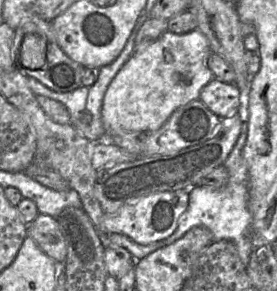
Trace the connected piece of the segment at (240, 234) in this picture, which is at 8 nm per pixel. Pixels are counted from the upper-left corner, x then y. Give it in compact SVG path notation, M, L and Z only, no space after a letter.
M242 121L240 134L231 152L229 153L228 157L223 163L224 167L227 169L228 174L229 174L228 183L222 188L210 188L210 187L205 187L205 186L192 187L188 191L189 192L188 207L186 211L184 212L184 214L180 217L177 228L172 235L170 235L164 240L153 242L147 245L141 245L141 244L136 243L135 241L133 241L126 235L112 233L112 234L109 234L109 245L118 245L118 246L124 247L130 252L130 254L136 260L140 260L148 256L149 254L153 253L154 251L172 244L177 239L181 238L190 229L194 227L204 227L204 228L207 228L211 232L213 241L228 240L228 241L231 241L235 245L238 251L238 254L240 256L240 259L242 263L244 264L244 266L246 266L246 271L247 271L247 265L248 265L250 254L253 247L252 247L252 234L251 234L252 214L248 208L248 186L249 186L248 169L247 169L247 165L243 159L243 154L242 154L243 147L246 142L246 138L247 138L247 122Z

